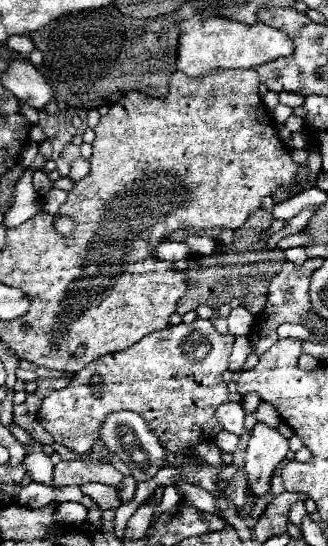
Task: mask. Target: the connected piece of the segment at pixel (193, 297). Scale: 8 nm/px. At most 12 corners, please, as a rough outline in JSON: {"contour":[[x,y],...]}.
{"contour":[[258,209],[234,243],[190,257],[178,313],[234,297],[258,315],[284,251],[258,239],[272,213]]}

